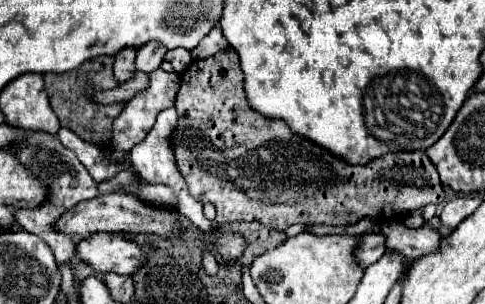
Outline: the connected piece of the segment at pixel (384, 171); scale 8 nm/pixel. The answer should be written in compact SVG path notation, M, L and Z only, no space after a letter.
M231 49L189 65L187 93L177 95L175 107L179 113L171 141L175 163L185 179L187 191L197 201L215 205L215 221L219 225L233 221L259 221L265 227L279 231L293 223L327 223L347 227L365 217L373 221L391 221L427 203L437 205L443 201L443 185L423 151L413 151L411 161L403 159L405 153L387 153L371 159L367 165L351 165L341 157L335 157L331 151L291 133L283 119L269 119L255 113L247 105L247 95L243 93L243 71L239 67L239 57Z

